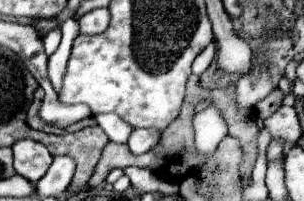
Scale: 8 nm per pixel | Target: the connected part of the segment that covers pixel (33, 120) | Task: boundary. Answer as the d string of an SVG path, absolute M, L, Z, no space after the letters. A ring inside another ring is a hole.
M38 88L34 93L34 98L26 111L26 123L32 127L32 129L38 129L38 131L46 131L46 133L56 133L56 127L44 123L40 117L38 117L38 112L41 103L44 99L44 91L42 88Z

